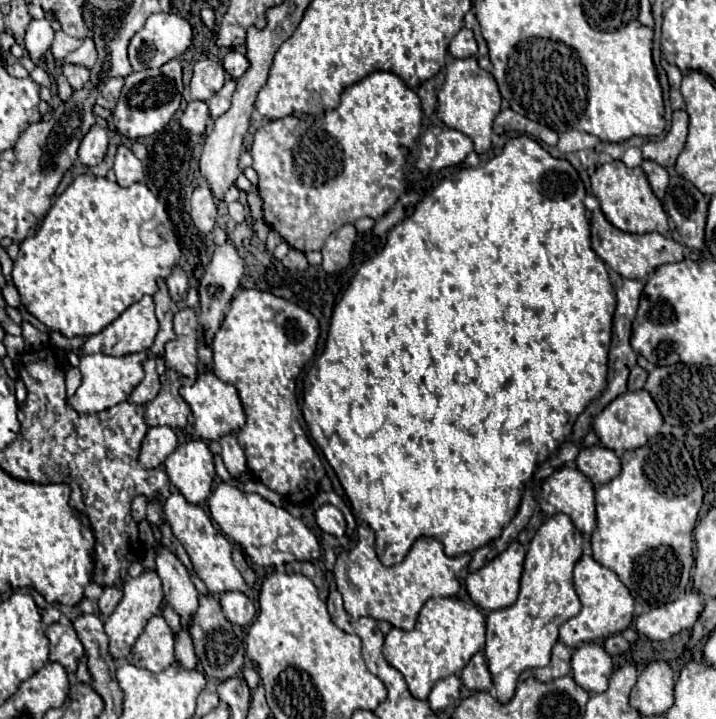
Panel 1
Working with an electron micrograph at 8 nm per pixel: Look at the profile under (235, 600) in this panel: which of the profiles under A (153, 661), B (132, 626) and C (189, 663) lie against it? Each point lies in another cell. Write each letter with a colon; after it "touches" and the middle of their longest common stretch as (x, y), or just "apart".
A: apart
B: apart
C: apart

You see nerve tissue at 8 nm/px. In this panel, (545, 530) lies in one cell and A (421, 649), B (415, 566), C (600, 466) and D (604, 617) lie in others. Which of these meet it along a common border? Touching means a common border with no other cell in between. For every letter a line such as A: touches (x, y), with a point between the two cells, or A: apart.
A: touches (485, 632)
B: apart
C: apart
D: touches (577, 597)

